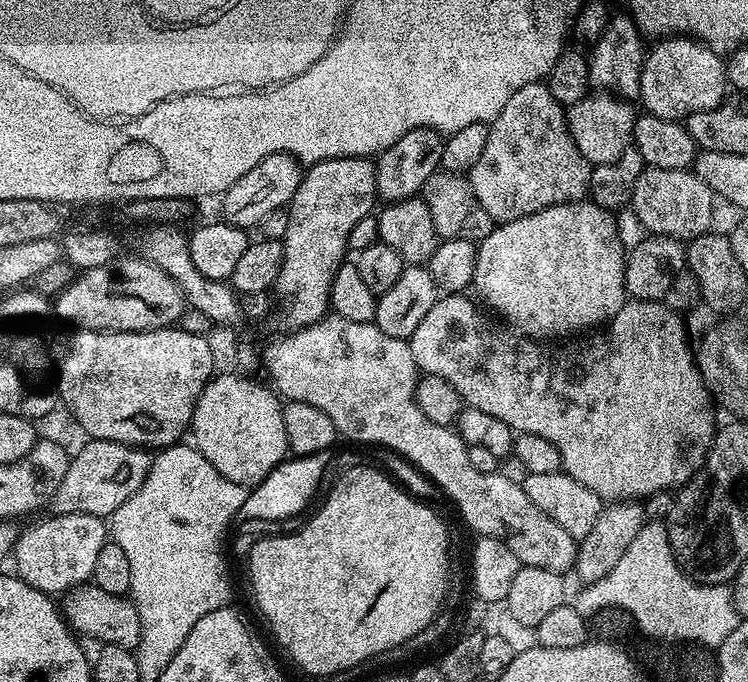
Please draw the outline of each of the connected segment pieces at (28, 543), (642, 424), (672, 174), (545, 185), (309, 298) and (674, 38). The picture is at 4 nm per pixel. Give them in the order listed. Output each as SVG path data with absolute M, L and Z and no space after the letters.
M81 512L52 514L49 520L40 520L17 535L14 545L15 575L43 592L67 594L92 580L98 554L109 540L109 525L99 516Z
M464 294L441 295L434 302L434 306L430 306L426 318L418 322L418 330L414 330L414 334L410 337L410 347L417 369L421 373L437 376L450 382L450 386L454 386L454 390L467 407L482 410L485 414L491 414L493 418L499 418L501 422L506 422L506 426L512 428L513 433L525 432L534 434L538 438L546 438L546 442L554 442L554 450L558 450L560 455L561 469L567 472L570 478L574 478L574 482L582 482L586 490L594 490L594 494L598 494L604 502L639 501L644 498L640 496L652 496L655 492L666 491L667 488L679 489L703 468L708 458L708 450L712 446L712 438L718 431L716 416L712 413L714 396L708 391L708 385L700 376L690 344L688 348L688 332L680 321L683 319L667 304L655 300L629 299L612 315L612 319L607 321L603 330L596 330L583 338L572 338L567 342L537 342L532 338L495 328L466 297L467 295Z
M645 167L643 174L634 182L630 207L638 214L644 228L654 236L672 236L681 242L691 242L707 233L713 226L712 215L716 212L717 197L712 188L698 178L695 171L679 168Z
M547 83L522 86L522 90L512 95L506 106L502 106L498 118L494 118L488 125L488 132L489 138L483 147L482 156L467 173L467 178L482 210L490 214L492 221L505 224L511 220L526 218L526 214L546 210L550 206L583 201L588 196L593 165L589 164L582 150L574 146L574 138L568 129L565 105L560 104L554 94L550 94Z
M351 156L350 158L334 158L324 160L320 164L311 165L303 173L298 190L294 198L287 204L288 225L283 238L284 261L282 270L276 279L275 295L288 300L288 316L293 320L293 325L303 326L315 324L317 320L324 319L330 308L328 295L332 289L332 274L337 272L340 265L345 263L344 252L349 249L348 238L350 230L362 222L362 218L373 215L378 204L376 192L364 192L360 188L360 163L363 156Z
M672 34L660 38L656 45L647 49L644 57L644 68L641 70L640 101L644 103L643 111L649 116L666 118L667 120L683 121L690 114L710 110L723 104L730 92L726 60L721 53L712 49L703 40L693 38L688 34Z

